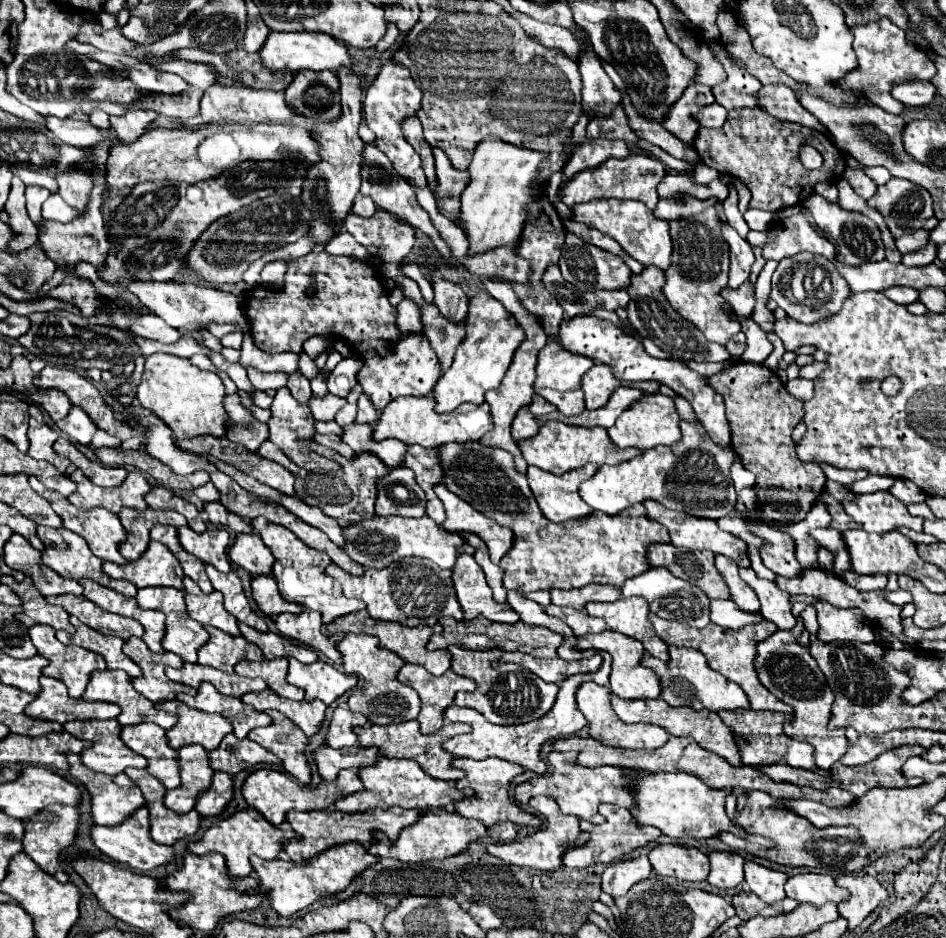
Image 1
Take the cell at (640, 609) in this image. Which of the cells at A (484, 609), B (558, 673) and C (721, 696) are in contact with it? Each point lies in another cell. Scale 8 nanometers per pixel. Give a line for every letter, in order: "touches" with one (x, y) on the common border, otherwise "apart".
A: apart
B: apart
C: touches (659, 658)

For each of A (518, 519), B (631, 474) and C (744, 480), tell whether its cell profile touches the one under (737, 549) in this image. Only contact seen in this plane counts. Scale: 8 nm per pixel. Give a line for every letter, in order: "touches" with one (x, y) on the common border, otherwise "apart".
A: touches (658, 522)
B: touches (679, 510)
C: apart

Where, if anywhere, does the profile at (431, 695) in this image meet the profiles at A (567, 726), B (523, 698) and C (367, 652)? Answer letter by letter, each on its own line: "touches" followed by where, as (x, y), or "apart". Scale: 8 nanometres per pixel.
A: touches (445, 710)
B: touches (468, 678)
C: touches (410, 688)

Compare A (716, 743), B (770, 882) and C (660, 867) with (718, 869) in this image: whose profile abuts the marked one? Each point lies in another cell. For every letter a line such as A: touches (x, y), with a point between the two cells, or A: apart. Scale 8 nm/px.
A: apart
B: touches (743, 868)
C: touches (709, 866)

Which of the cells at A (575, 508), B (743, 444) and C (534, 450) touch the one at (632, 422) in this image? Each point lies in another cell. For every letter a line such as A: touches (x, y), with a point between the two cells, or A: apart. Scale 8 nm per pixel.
A: apart
B: apart
C: touches (619, 446)

